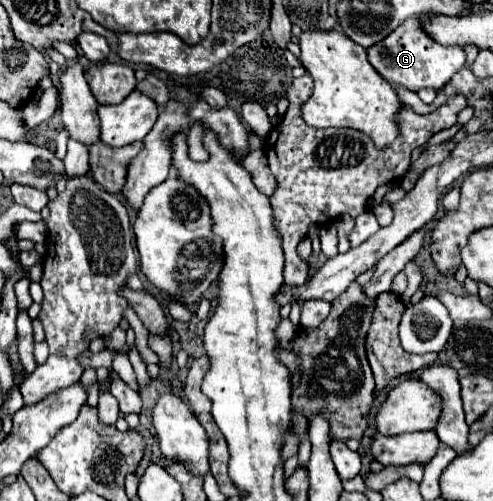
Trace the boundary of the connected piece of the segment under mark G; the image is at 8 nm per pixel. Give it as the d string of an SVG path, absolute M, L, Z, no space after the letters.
M420 16L408 18L394 32L390 32L382 42L368 48L368 60L376 68L376 72L394 86L408 88L418 92L422 88L432 88L436 92L442 90L450 82L450 78L466 64L466 54L458 46L440 46L420 28Z

